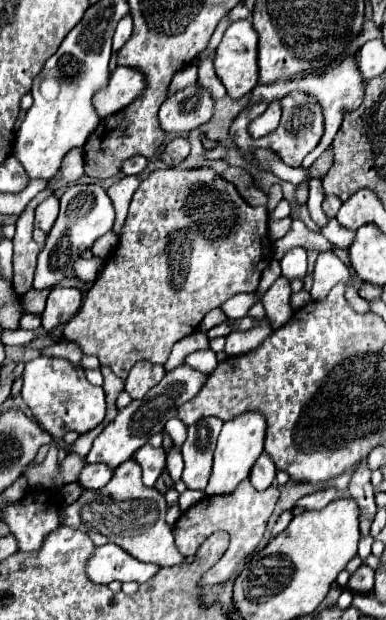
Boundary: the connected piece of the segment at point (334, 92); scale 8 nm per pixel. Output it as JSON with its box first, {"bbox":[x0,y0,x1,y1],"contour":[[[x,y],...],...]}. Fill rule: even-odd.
{"bbox":[248,57,365,167],"contour":[[[346,57],[341,60],[339,65],[329,66],[325,73],[317,75],[317,73],[309,73],[307,77],[301,77],[301,79],[293,79],[293,81],[277,81],[269,85],[256,85],[251,91],[251,97],[248,107],[251,107],[261,101],[270,103],[275,99],[281,99],[285,95],[291,93],[291,91],[301,91],[301,93],[307,93],[309,97],[317,99],[317,103],[321,105],[321,113],[323,113],[323,123],[325,123],[325,133],[319,141],[319,145],[305,157],[303,161],[303,167],[309,167],[333,141],[333,137],[337,135],[339,127],[341,127],[341,121],[347,113],[355,111],[361,101],[363,101],[363,95],[365,95],[365,83],[361,81],[361,75],[357,73],[357,65],[355,65],[355,57]]]}

